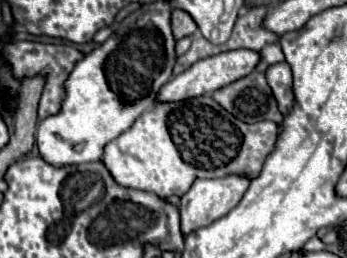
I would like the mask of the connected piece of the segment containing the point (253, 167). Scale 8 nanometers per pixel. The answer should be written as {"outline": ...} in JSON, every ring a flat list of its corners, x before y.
{"outline":[[204,95,178,103,158,103,140,115,128,131,104,147,104,165,122,187,150,191,158,197,182,197,196,179,228,175,256,179,264,159,274,151,276,137,276,123,244,123,224,111,210,95]]}

